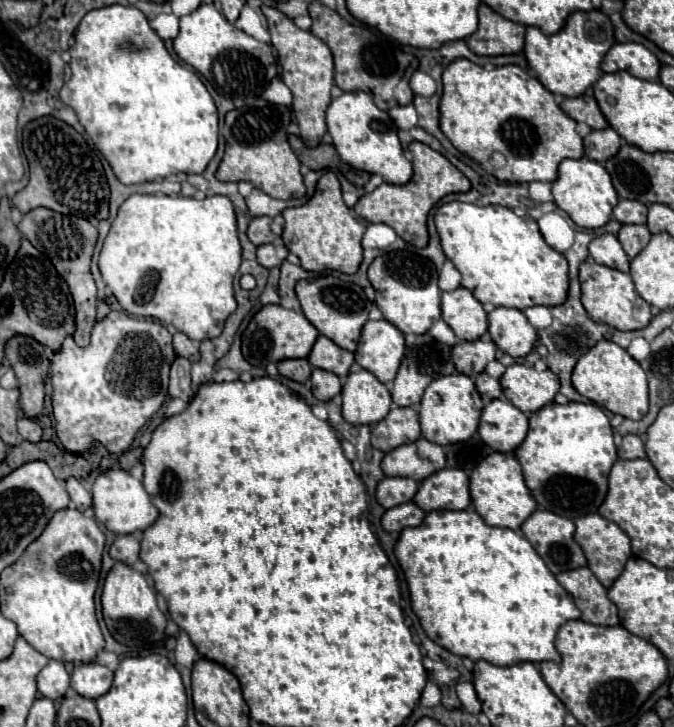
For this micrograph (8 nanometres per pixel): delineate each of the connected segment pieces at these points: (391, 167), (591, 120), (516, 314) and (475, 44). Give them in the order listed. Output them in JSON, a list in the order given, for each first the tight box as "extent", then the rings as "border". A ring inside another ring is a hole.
[{"extent":[326,92,412,184],"border":[[[344,92],[334,98],[326,110],[326,122],[334,148],[346,164],[370,174],[380,174],[380,178],[388,184],[406,184],[410,180],[412,164],[406,160],[400,146],[398,128],[388,112],[376,108],[368,92]]]},{"extent":[560,92,608,130],"border":[[[590,92],[576,96],[576,98],[564,98],[560,102],[560,108],[576,122],[586,122],[594,130],[608,128],[608,122],[602,116],[602,112],[600,112],[600,108],[598,108],[598,104]]]},{"extent":[488,308,538,358],"border":[[[494,308],[488,314],[488,332],[494,344],[512,358],[524,358],[538,340],[536,328],[516,308]]]},{"extent":[466,6,524,56],"border":[[[490,6],[478,8],[478,30],[466,38],[468,48],[478,56],[518,54],[524,48],[524,26],[506,20]]]}]

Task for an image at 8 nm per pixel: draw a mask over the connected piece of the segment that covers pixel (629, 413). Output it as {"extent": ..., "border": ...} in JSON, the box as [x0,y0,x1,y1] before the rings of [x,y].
{"extent":[572,340,648,420],"border":[[[602,340],[594,348],[590,348],[578,360],[578,364],[574,366],[572,384],[588,400],[596,402],[598,406],[604,406],[606,410],[610,410],[614,414],[624,416],[624,418],[642,420],[642,416],[648,412],[648,380],[646,380],[646,372],[616,342]]]}

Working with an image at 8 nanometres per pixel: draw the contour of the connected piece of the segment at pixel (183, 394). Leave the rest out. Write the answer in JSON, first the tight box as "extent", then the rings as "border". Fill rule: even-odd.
{"extent":[168,358,194,400],"border":[[[176,358],[172,362],[168,394],[172,398],[182,398],[182,400],[190,400],[194,396],[192,380],[190,380],[190,362],[186,358]]]}

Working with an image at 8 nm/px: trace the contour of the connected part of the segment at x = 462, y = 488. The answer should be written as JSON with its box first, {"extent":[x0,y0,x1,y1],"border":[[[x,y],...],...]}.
{"extent":[414,468,470,512],"border":[[[442,468],[420,482],[414,496],[424,512],[430,510],[466,510],[470,506],[468,476],[458,468]]]}

